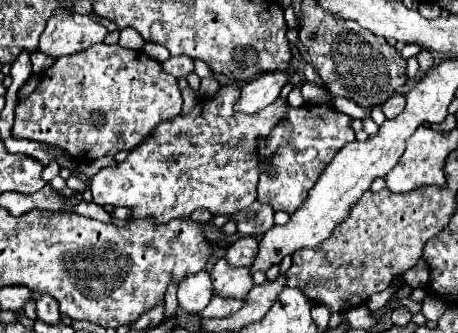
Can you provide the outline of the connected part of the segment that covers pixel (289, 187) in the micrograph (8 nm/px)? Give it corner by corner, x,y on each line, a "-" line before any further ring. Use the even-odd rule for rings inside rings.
331,102
303,104
299,108
287,106
287,116
281,124
277,124
267,138
259,140
257,156
261,158
263,168
275,168
275,172
263,172
263,176
259,176
257,200
269,204
273,210
293,214
307,198
311,184
319,180
319,172
331,162
331,156
345,144
357,140
351,122
353,118
339,112

